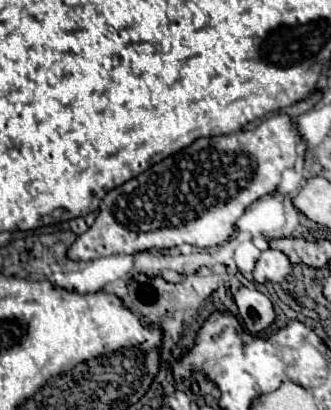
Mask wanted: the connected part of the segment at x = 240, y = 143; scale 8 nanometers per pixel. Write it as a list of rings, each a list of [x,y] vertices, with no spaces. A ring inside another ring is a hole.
[[[285,113],[267,117],[253,131],[197,139],[187,149],[111,189],[103,197],[103,209],[95,223],[75,239],[67,249],[67,257],[73,261],[91,261],[109,255],[171,249],[183,243],[197,247],[225,243],[245,209],[259,197],[275,191],[283,169],[295,165],[299,141],[301,137]]]

